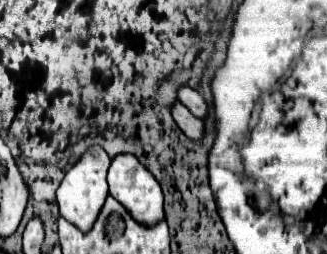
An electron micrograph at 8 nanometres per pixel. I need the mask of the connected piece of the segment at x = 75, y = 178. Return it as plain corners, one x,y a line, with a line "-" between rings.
95,147
95,149
87,149
81,159
65,173
65,179
61,181
59,189
57,189
57,203
59,203
59,211
61,215
73,223
75,227
79,227
81,231
89,231
93,221
97,219
105,197
107,197
107,169
109,169
111,157
107,155
105,149

